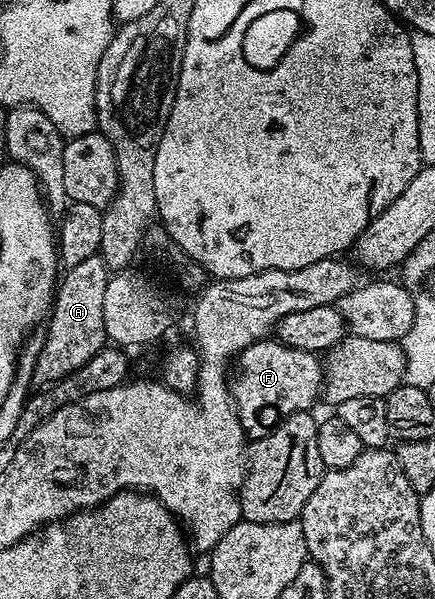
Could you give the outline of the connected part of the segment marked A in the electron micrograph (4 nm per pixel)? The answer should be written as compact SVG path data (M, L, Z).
M100 254L64 269L43 328L45 341L43 350L39 350L39 360L35 362L34 385L59 383L63 378L67 378L67 374L79 370L83 362L91 362L91 358L95 358L95 354L99 354L99 350L106 347L103 296L110 277L109 268Z

